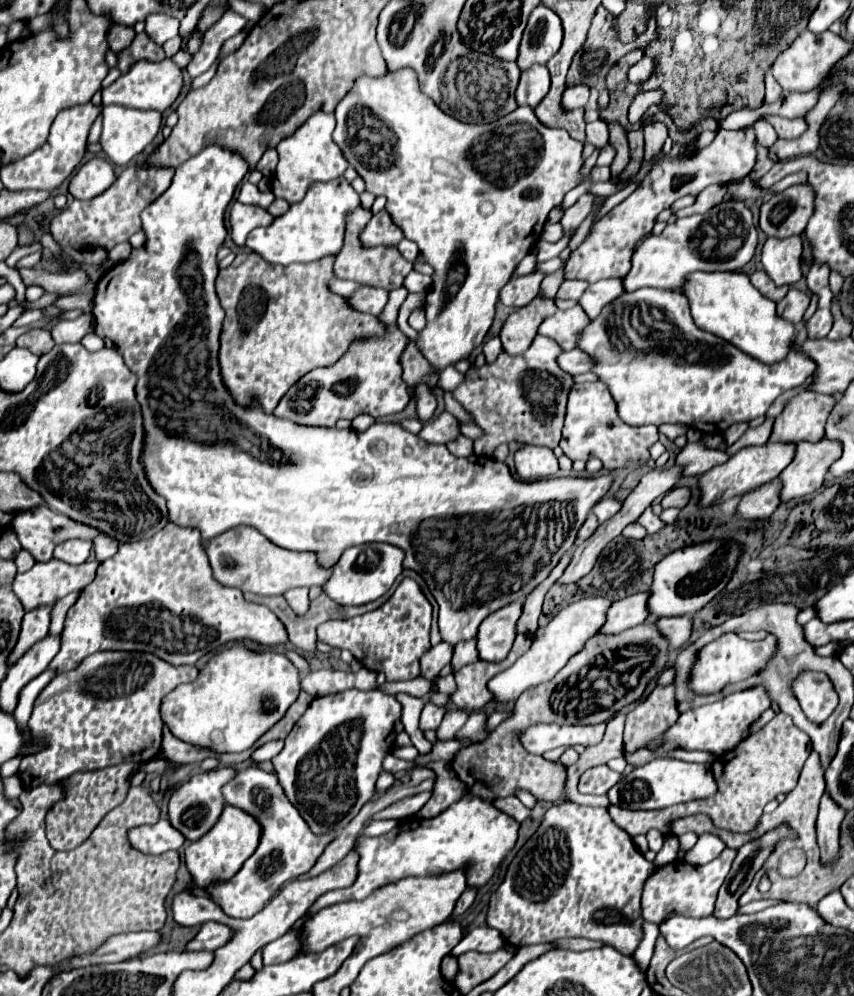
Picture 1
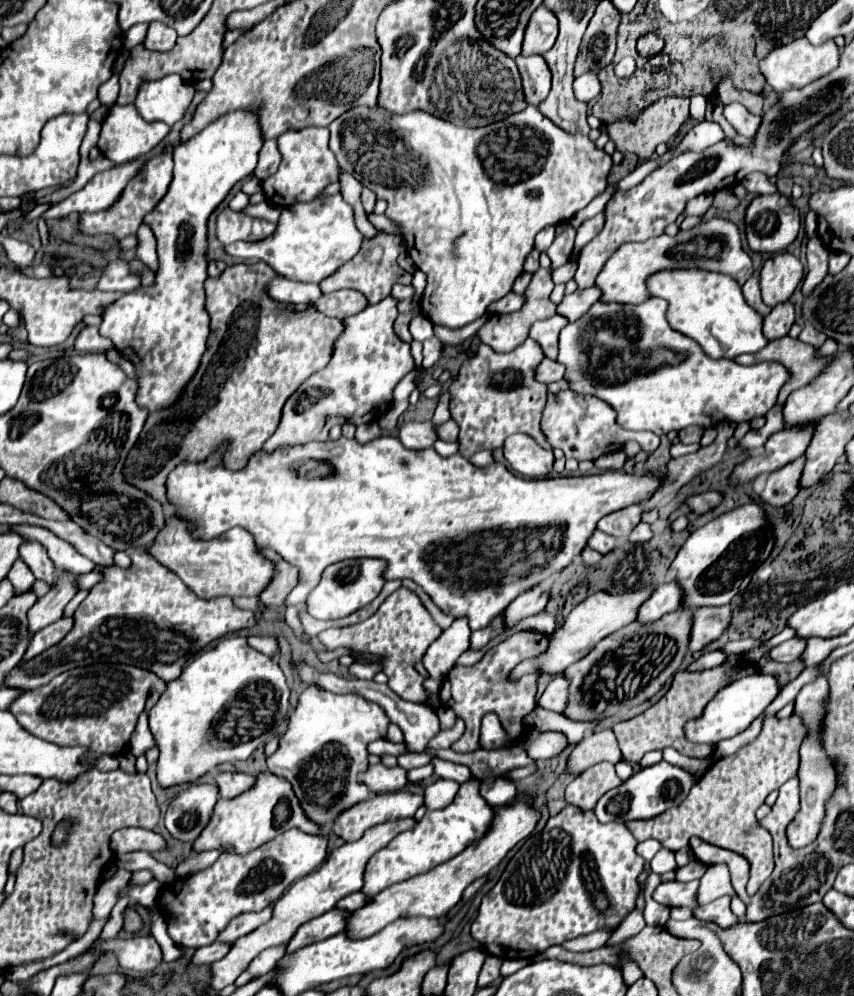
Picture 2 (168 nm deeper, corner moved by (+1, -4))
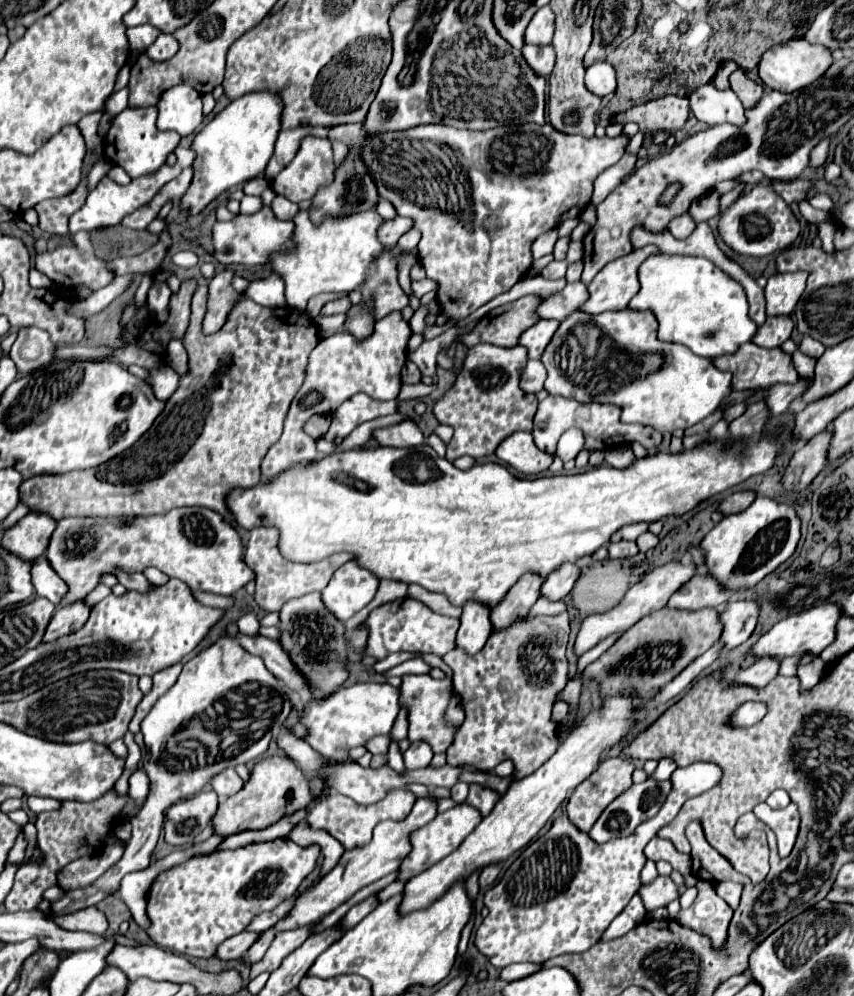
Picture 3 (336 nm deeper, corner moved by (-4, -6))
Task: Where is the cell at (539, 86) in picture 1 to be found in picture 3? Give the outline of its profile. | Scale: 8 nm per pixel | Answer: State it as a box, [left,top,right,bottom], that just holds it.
[523,45,555,77]

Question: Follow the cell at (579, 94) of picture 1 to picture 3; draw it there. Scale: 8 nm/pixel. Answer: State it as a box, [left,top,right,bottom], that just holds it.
[585,61,615,97]

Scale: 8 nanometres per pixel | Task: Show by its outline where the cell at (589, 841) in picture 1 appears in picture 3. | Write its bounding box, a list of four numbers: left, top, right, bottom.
[475,761,723,969]

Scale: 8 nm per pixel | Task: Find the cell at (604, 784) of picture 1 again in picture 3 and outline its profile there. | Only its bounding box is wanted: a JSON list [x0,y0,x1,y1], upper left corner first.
[567,757,635,831]

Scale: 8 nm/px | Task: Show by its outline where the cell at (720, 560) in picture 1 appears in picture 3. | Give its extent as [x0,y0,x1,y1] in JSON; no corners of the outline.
[701,497,801,593]

